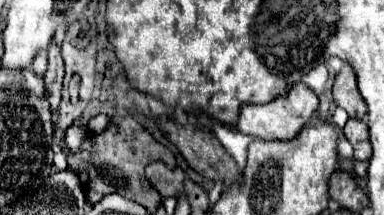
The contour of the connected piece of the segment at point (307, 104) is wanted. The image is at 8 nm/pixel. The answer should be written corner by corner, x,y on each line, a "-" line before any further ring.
297,82
293,84
293,88
285,98
279,96
269,104
243,104
235,130
243,134
251,134
253,138
259,138
259,140
291,140
313,118
317,106
319,106
317,96
305,84

